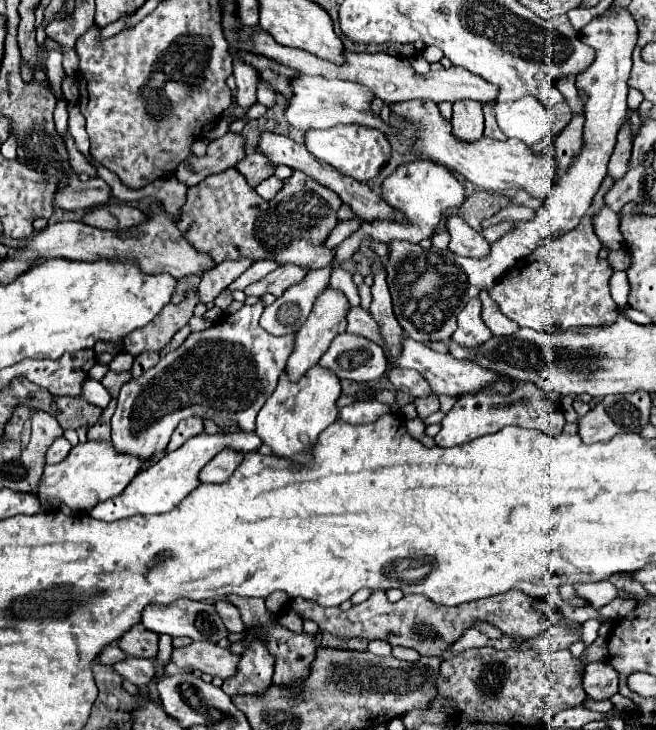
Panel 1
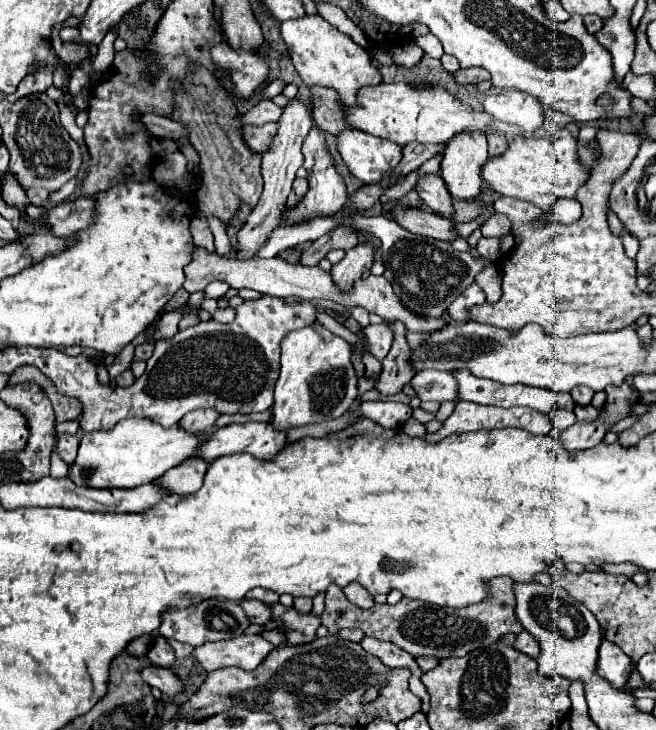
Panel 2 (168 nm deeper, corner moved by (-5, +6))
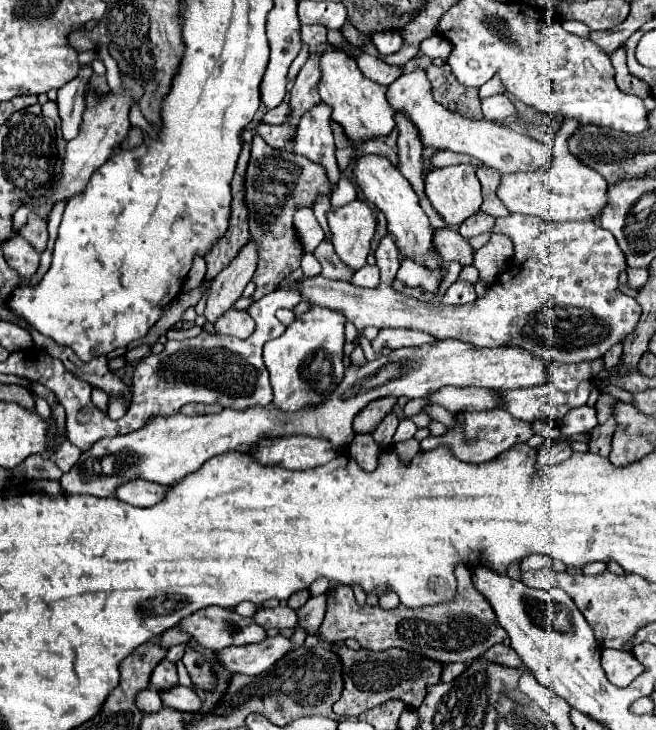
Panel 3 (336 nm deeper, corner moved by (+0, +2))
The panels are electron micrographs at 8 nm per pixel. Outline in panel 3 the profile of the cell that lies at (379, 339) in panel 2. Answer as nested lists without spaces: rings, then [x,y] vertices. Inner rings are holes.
[[[382,329],[376,339],[372,341],[372,349],[376,355],[380,355],[386,347],[388,349],[400,349],[400,347],[416,347],[416,345],[426,345],[436,341],[432,335],[418,333],[412,329]]]

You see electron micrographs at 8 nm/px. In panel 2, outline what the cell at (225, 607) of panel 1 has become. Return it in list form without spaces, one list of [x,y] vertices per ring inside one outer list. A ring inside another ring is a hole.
[[[243,599],[239,605],[243,607],[243,611],[247,613],[251,623],[265,625],[265,623],[271,621],[271,609],[269,609],[267,603],[261,603],[257,599]]]

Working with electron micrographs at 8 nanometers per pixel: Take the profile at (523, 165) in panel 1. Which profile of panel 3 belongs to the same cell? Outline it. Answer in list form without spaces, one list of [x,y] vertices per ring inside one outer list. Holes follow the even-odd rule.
[[[564,123],[556,133],[552,147],[552,167],[550,171],[528,171],[528,173],[506,173],[500,177],[498,199],[510,213],[536,215],[546,221],[584,221],[596,215],[606,205],[608,183],[594,169],[578,161],[568,151],[568,139],[578,129],[578,123]]]

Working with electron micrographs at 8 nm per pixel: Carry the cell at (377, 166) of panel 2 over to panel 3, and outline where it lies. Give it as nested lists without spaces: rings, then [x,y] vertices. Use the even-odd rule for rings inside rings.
[[[382,155],[358,157],[352,167],[352,179],[362,189],[366,199],[372,201],[386,215],[388,231],[390,231],[390,235],[394,235],[396,247],[402,255],[406,255],[422,265],[430,265],[430,269],[442,265],[440,257],[432,251],[432,229],[430,229],[430,221],[428,221],[426,213],[418,205],[418,195],[414,193],[410,183],[406,181],[406,177],[398,171],[398,167],[388,157],[382,157]]]

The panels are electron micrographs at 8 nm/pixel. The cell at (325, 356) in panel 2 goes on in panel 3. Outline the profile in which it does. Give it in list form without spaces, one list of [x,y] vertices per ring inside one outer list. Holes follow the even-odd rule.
[[[312,305],[312,309],[298,315],[298,321],[288,325],[280,337],[264,345],[264,363],[270,371],[270,383],[274,389],[272,405],[282,411],[314,409],[336,391],[344,379],[344,323],[346,319],[342,319],[342,315]]]

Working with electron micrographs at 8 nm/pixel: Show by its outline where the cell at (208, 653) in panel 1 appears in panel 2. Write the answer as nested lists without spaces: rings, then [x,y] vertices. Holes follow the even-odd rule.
[[[241,635],[235,639],[195,647],[191,659],[197,661],[207,673],[225,667],[239,667],[243,671],[253,671],[273,649],[275,645],[271,645],[261,635]]]

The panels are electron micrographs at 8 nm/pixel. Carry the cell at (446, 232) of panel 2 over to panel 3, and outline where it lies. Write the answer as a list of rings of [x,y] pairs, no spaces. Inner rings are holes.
[[[434,229],[432,235],[432,247],[440,255],[444,263],[458,261],[460,265],[472,263],[472,247],[470,243],[456,231],[456,229]]]

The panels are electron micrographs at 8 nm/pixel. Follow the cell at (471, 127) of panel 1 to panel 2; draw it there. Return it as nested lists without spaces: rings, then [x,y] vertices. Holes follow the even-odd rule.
[[[483,133],[455,135],[443,153],[441,179],[453,199],[475,201],[481,195],[481,167],[487,161],[487,137]]]

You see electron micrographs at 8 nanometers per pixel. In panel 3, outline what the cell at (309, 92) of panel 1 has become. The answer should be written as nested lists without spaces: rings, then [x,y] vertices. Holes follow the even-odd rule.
[[[412,71],[400,75],[394,83],[388,85],[388,103],[394,107],[396,113],[404,113],[418,129],[424,147],[436,149],[450,149],[456,153],[466,153],[476,157],[478,161],[496,167],[500,173],[514,173],[514,171],[536,171],[550,167],[550,147],[540,141],[534,141],[522,131],[502,127],[500,123],[492,121],[476,121],[460,115],[456,111],[446,109],[432,97],[432,85],[424,71]]]

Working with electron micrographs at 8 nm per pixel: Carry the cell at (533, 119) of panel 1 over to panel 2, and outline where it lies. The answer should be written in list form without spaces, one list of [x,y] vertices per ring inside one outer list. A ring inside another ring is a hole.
[[[505,91],[499,95],[487,95],[483,105],[487,113],[497,117],[499,121],[519,125],[523,133],[527,135],[539,129],[545,121],[543,105],[535,97],[521,91]]]

